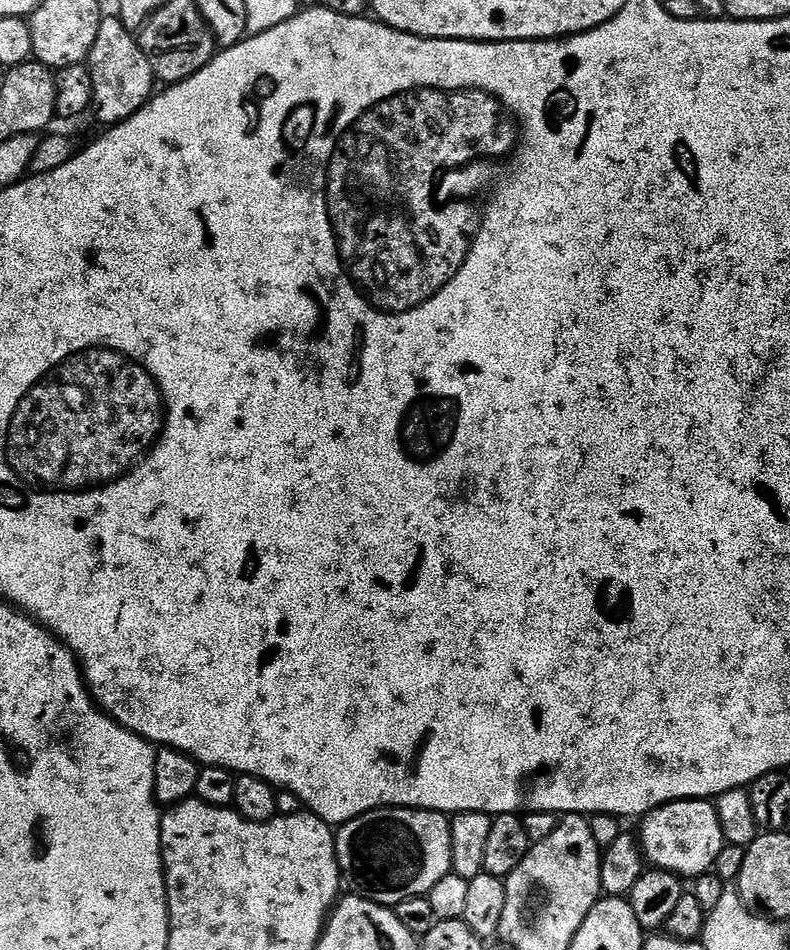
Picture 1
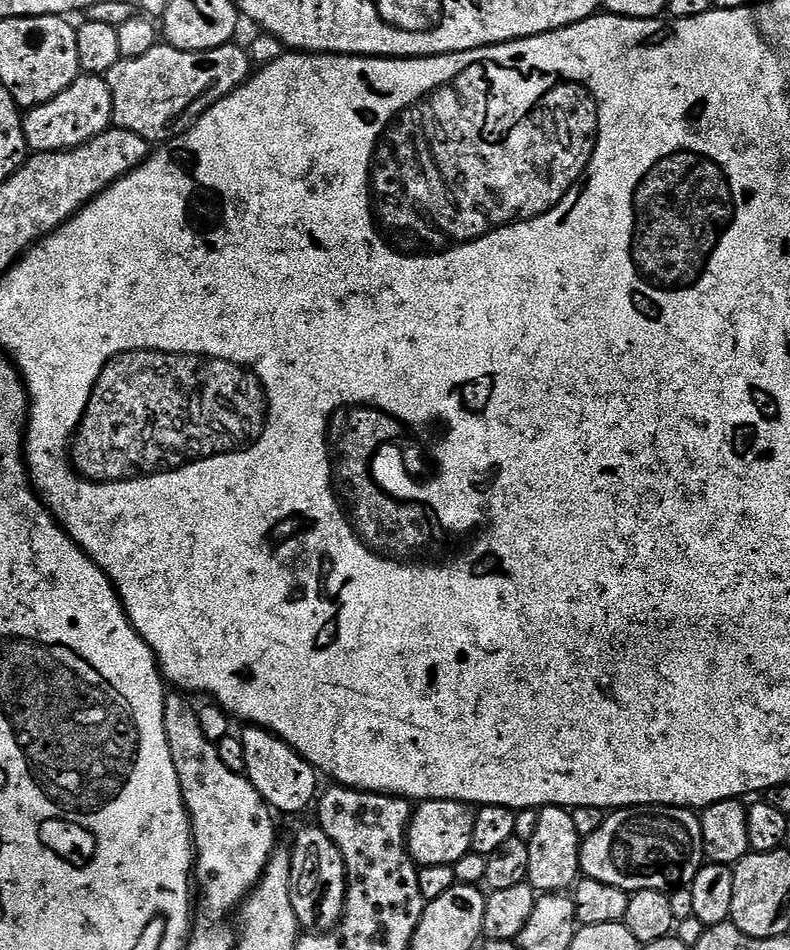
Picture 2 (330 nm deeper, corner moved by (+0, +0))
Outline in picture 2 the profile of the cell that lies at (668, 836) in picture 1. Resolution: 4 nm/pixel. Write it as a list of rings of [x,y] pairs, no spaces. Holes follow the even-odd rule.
[[[617,808],[605,815],[598,830],[580,846],[580,871],[587,879],[618,886],[629,894],[642,890],[671,893],[673,888],[691,885],[704,863],[701,817],[686,808]]]

